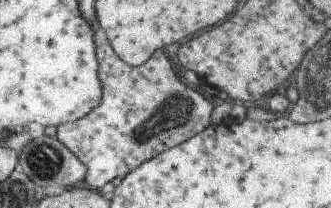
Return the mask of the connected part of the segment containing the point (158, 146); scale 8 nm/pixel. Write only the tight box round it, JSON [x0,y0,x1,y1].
[54,29,213,191]

